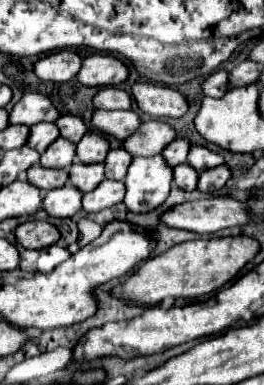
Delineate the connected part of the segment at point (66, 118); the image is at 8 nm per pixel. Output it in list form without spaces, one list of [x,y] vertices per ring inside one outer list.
[[[61,115],[55,121],[55,125],[59,129],[59,135],[73,141],[73,143],[79,143],[79,139],[87,133],[87,125],[75,115]]]

